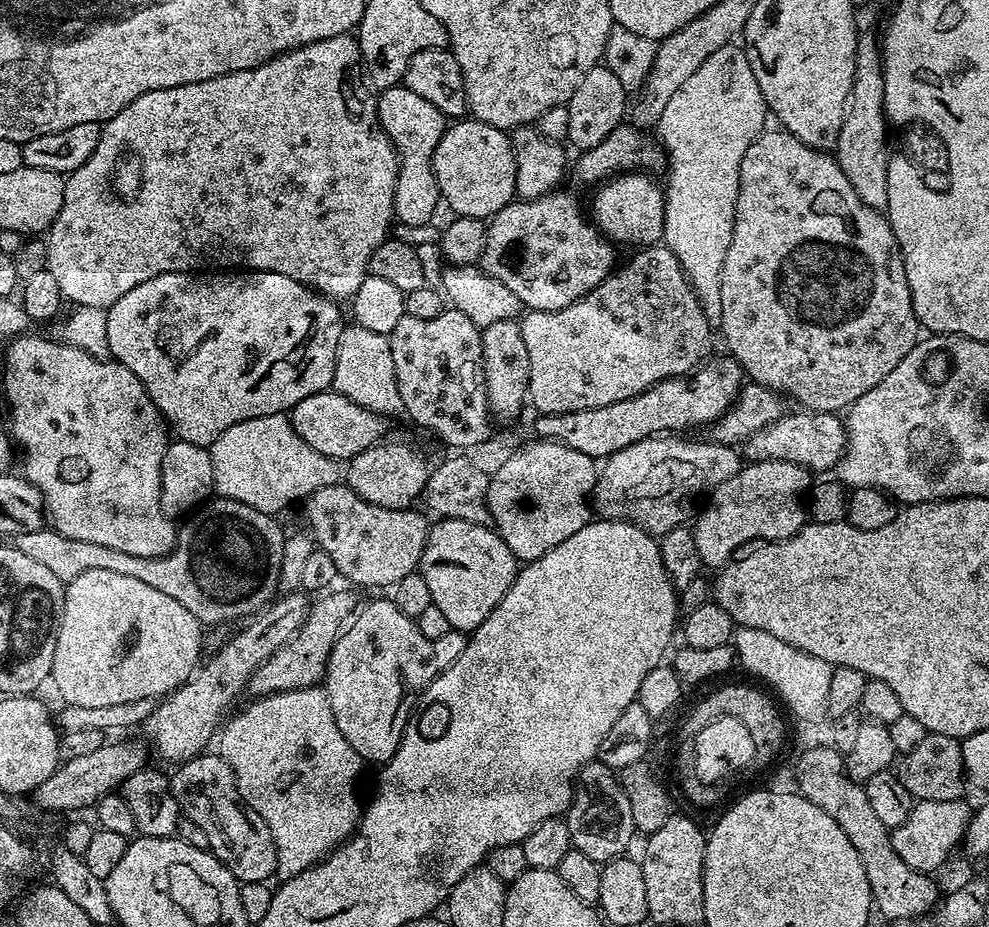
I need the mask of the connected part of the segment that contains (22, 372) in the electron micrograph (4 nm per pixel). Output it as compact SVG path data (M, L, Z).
M21 334L5 347L9 348L4 352L4 396L8 399L9 426L7 427L10 429L11 439L17 449L24 448L22 475L44 496L47 523L55 528L58 534L66 534L66 538L78 538L82 542L98 542L98 546L110 546L110 550L122 550L122 554L134 554L142 558L167 556L176 546L178 528L177 525L172 525L175 524L173 517L164 513L160 505L160 467L170 443L170 436L158 406L154 406L142 382L126 366L116 363L111 358L91 356L86 354L86 350L78 350L69 344L62 344L56 338L47 340L44 336L32 335Z

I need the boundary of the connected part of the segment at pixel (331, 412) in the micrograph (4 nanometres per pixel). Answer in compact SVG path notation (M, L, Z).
M335 390L310 394L310 398L302 398L292 408L290 419L298 438L306 442L318 454L337 462L353 460L362 450L366 450L373 442L385 439L384 420L385 417L378 412L371 412L358 402L352 402Z

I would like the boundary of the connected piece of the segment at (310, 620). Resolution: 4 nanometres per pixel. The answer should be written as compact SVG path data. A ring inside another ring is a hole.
M335 592L328 594L333 596L325 595L320 598L325 600L320 600L317 604L315 601L309 607L308 616L295 636L288 643L283 644L267 662L258 666L247 687L249 693L253 692L251 694L253 697L273 696L276 692L289 692L295 688L315 688L325 679L332 648L336 645L336 639L340 637L346 624L344 612L351 613L357 607L354 593Z

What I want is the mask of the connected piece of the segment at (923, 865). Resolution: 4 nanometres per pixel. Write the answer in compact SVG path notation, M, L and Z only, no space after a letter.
M967 799L951 800L950 802L930 802L929 800L917 800L913 803L910 810L910 818L906 818L906 822L902 822L902 826L891 829L892 845L894 846L894 854L898 854L898 858L902 858L902 862L906 862L906 866L910 866L914 870L925 874L935 873L935 868L940 868L948 860L948 855L955 848L961 847L964 835L968 829L968 823L972 821L973 809L968 808Z

